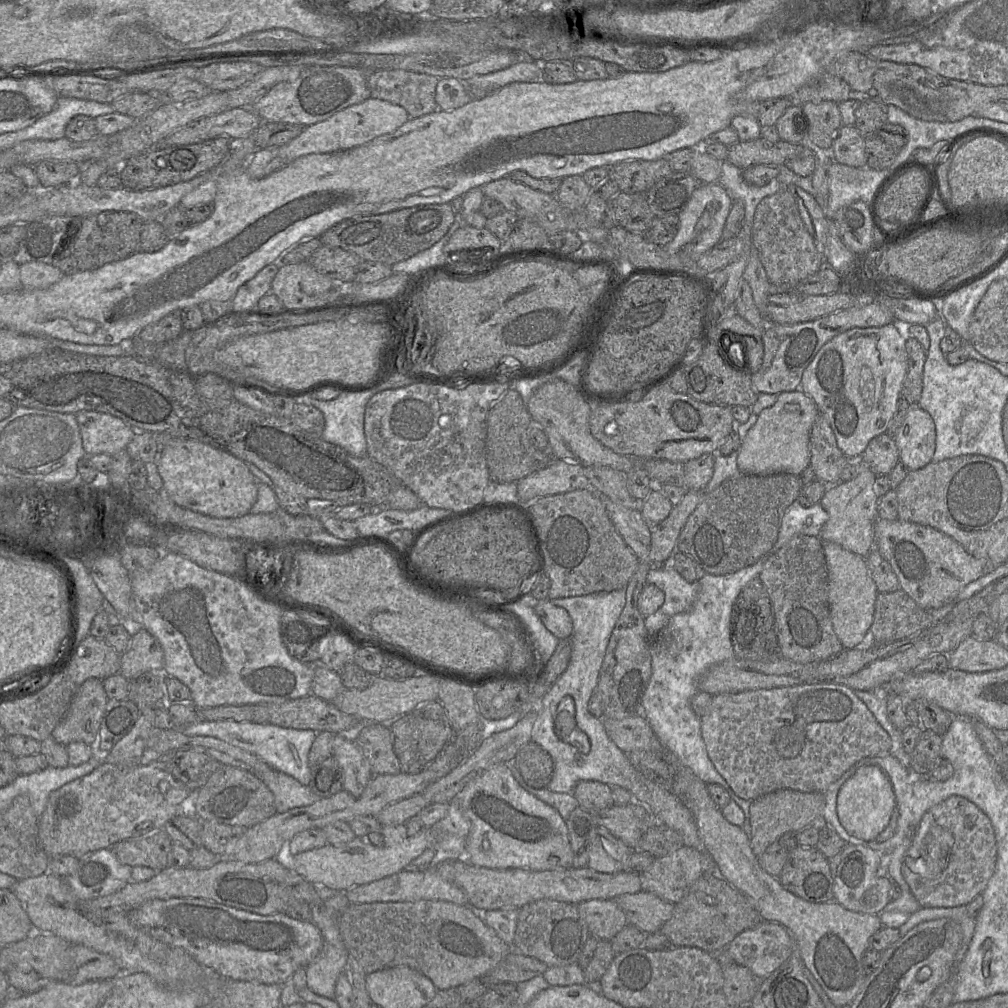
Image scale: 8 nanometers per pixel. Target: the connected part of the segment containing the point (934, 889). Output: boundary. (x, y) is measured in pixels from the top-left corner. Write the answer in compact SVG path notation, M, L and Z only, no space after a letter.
M952 795L941 803L930 808L922 817L920 824L914 833L911 844L909 846L909 856L904 858L904 862L901 866L902 875L910 887L910 890L921 908L952 908L958 906L968 905L977 895L981 894L986 888L987 883L994 873L997 859L997 844L995 838L994 828L989 817L974 803L968 799Z

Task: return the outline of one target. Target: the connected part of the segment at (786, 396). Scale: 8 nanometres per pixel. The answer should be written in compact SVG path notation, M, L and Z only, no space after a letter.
M801 390L778 394L775 404L761 411L738 450L741 474L788 473L799 476L810 466L810 432L819 414L814 401Z

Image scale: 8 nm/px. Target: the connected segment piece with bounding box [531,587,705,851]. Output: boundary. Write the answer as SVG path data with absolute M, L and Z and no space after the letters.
M626 588L610 592L600 592L585 596L557 598L550 600L554 605L565 609L573 623L573 633L569 638L571 657L566 670L555 681L543 697L543 711L532 730L531 741L541 746L554 761L554 776L547 789L557 793L572 794L581 781L597 781L620 786L632 792L633 800L646 805L659 823L676 830L683 838L684 846L705 851L698 835L697 826L690 810L685 807L669 788L645 779L630 763L627 755L608 736L601 719L595 718L589 711L588 703L597 688L600 669L604 661L611 633L625 606Z

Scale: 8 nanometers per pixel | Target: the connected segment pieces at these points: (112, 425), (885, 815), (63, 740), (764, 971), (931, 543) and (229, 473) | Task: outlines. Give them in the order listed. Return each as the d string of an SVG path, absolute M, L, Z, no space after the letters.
M79 411L75 414L83 449L88 457L114 455L126 449L135 430L123 420L97 411Z
M855 764L855 772L842 785L837 796L837 815L846 831L872 841L888 826L896 808L896 797L886 773L874 764Z
M89 678L84 681L78 687L66 714L54 728L52 737L63 746L80 741L91 747L98 737L108 699L101 679Z
M761 921L738 934L725 948L733 963L764 979L791 955L793 936L778 923Z
M877 517L874 528L875 547L890 564L900 588L924 610L950 603L965 586L989 572L987 559L972 556L953 538L931 526Z
M172 438L162 448L156 462L163 491L178 506L214 518L237 518L250 513L257 500L259 481L245 462L225 449L194 439Z

